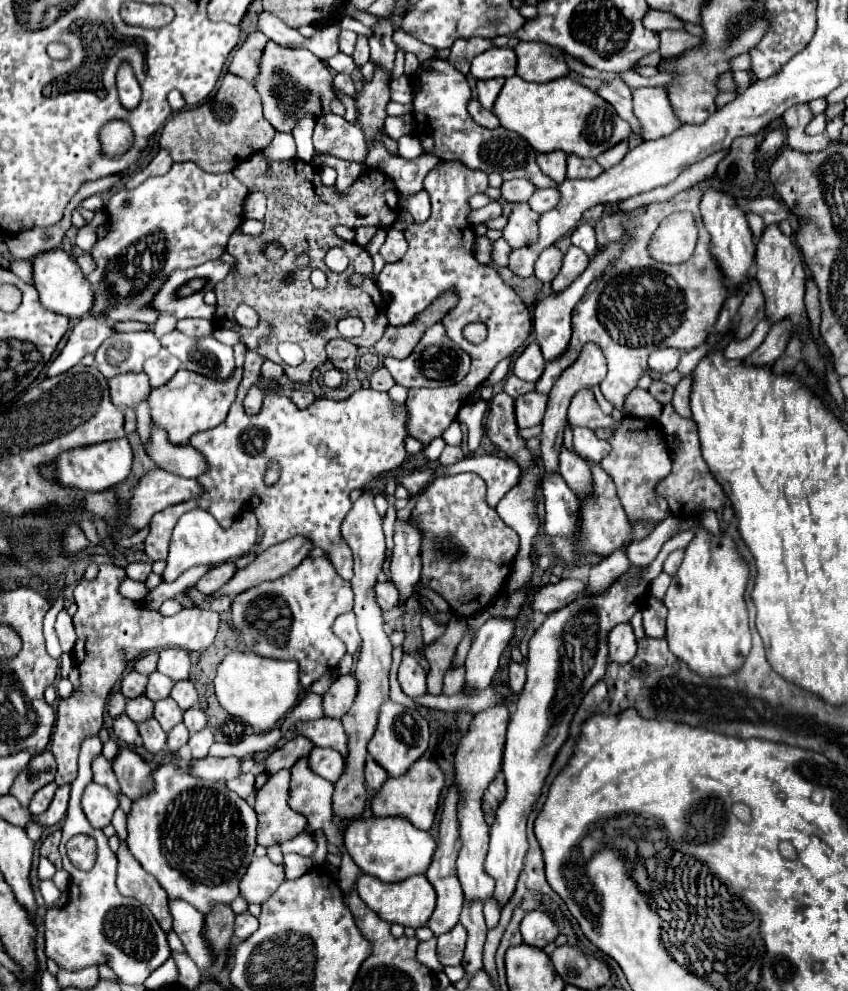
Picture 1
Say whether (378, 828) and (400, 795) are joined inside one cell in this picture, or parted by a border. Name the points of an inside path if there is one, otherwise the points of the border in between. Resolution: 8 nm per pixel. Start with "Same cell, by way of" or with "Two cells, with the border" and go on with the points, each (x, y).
Two cells, with the border (374, 816), (381, 818), (406, 818), (414, 827), (417, 827), (422, 831), (429, 831)

